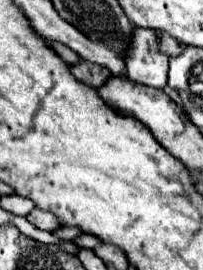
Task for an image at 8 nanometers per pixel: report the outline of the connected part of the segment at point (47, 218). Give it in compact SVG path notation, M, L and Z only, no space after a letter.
M35 208L33 212L29 212L29 214L27 214L27 220L29 220L31 224L35 224L37 228L41 228L41 230L49 230L49 232L61 228L59 218L57 218L55 214L47 212L47 210L41 210L41 208Z

